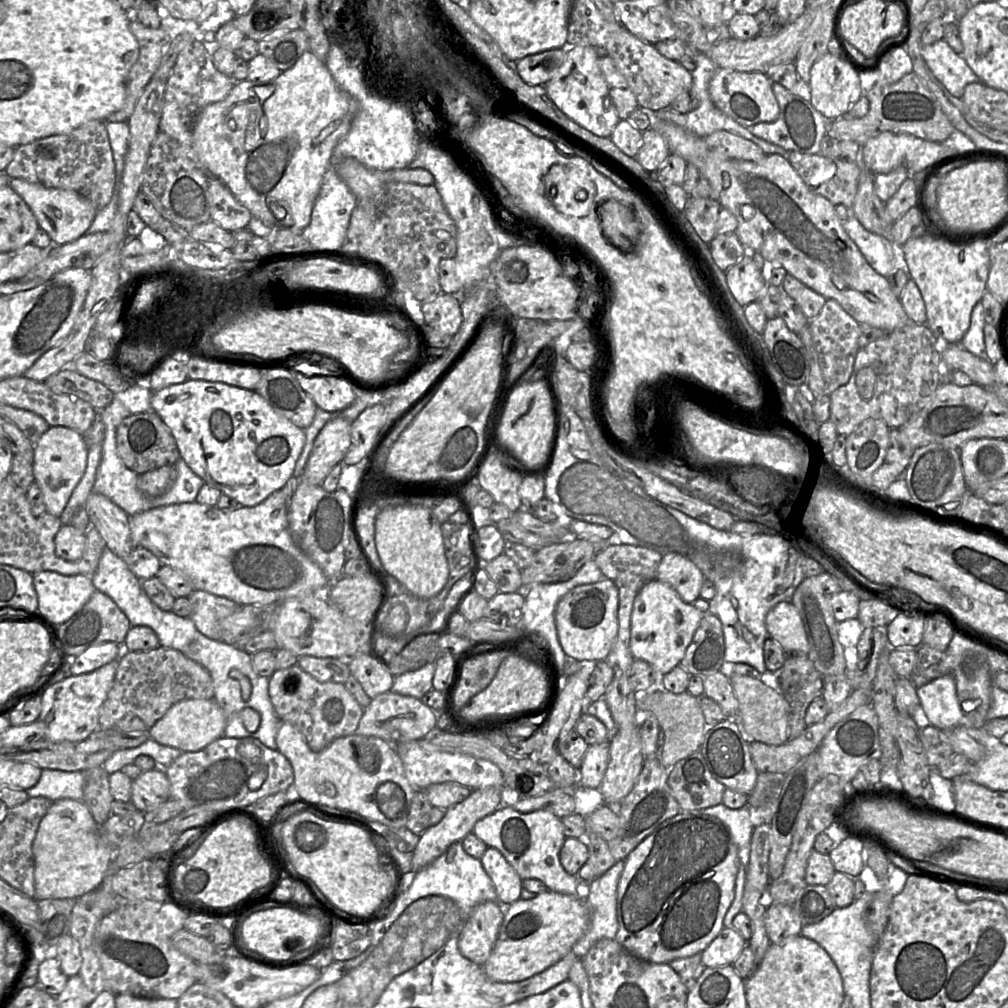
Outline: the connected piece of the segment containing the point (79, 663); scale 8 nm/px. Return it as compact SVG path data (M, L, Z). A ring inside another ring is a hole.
M104 642L91 646L78 656L68 659L70 675L90 673L109 662L118 659L123 646L113 642Z

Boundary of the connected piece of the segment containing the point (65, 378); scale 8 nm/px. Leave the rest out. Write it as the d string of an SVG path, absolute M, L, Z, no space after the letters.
M61 369L49 376L45 385L57 394L76 396L96 410L103 410L114 399L113 393L104 384L87 378L74 369Z

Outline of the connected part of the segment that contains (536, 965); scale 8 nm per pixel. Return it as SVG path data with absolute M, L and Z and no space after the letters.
M547 890L532 899L518 899L505 906L505 916L488 960L482 966L496 982L519 982L532 977L562 959L586 933L590 911L577 895Z

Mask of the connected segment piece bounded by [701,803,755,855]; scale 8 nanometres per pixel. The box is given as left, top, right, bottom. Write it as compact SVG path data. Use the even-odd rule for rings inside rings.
M723 803L701 809L703 813L711 815L722 821L730 830L734 843L740 852L749 852L749 845L754 830L751 821L749 807L746 805L740 809L730 809Z

